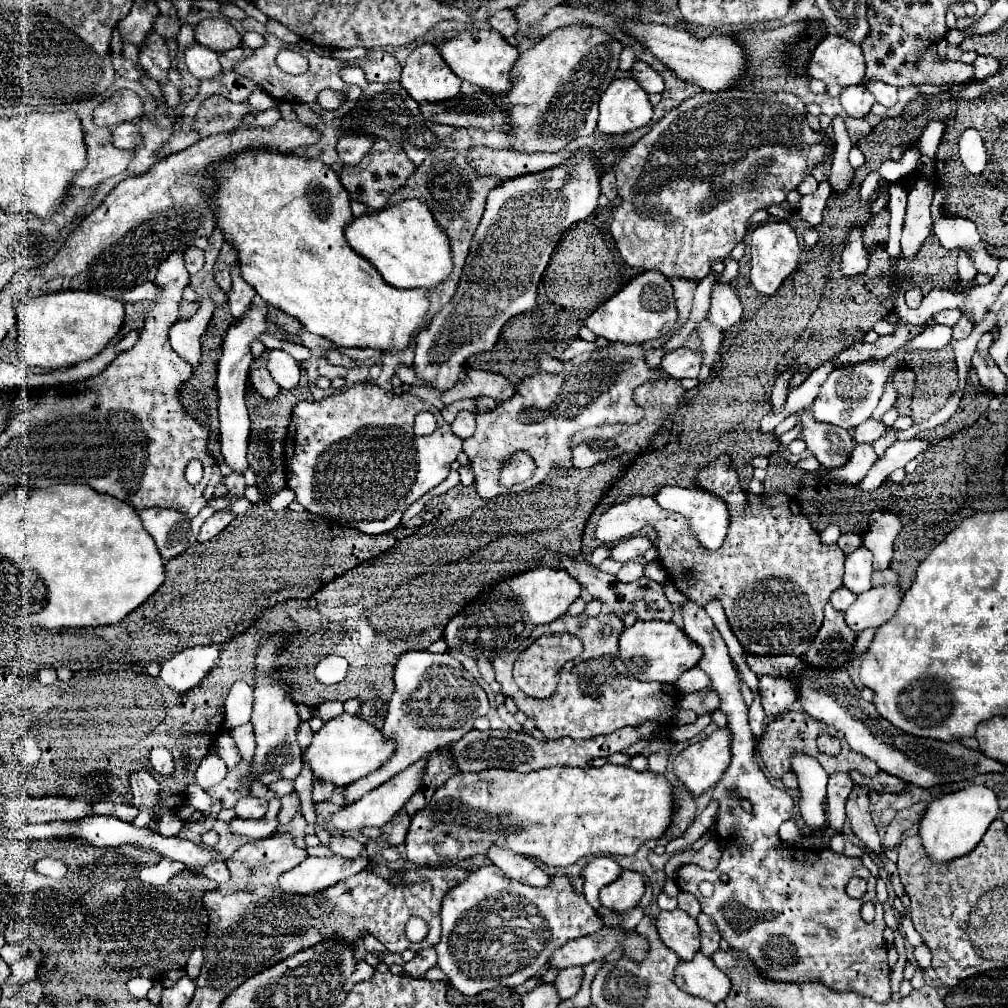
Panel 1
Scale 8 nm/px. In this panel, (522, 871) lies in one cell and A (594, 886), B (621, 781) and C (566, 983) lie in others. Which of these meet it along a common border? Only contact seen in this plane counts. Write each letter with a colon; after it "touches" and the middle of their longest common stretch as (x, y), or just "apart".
A: apart
B: touches (510, 850)
C: apart

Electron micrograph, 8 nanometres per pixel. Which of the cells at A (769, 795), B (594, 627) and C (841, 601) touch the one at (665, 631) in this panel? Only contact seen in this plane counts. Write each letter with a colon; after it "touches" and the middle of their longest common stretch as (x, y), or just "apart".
A: touches (696, 643)
B: touches (618, 641)
C: apart

